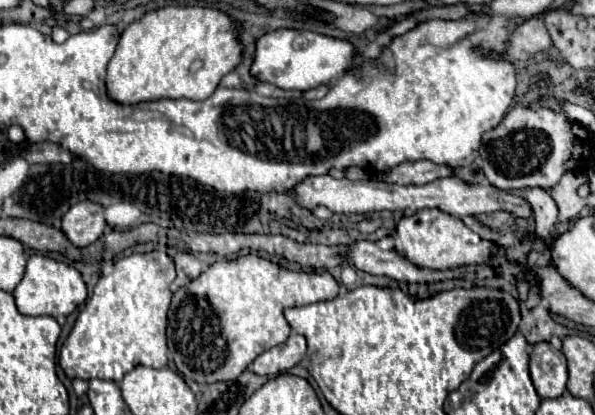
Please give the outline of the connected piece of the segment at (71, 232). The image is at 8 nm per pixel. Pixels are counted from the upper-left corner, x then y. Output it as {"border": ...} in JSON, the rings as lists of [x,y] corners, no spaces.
{"border":[[[81,201],[73,205],[63,217],[63,233],[75,247],[87,247],[99,239],[105,231],[105,207],[93,201]]]}

